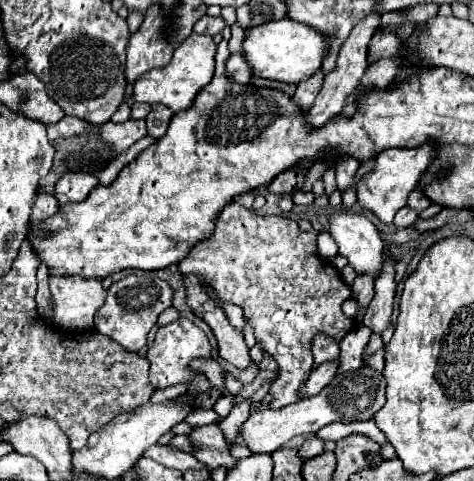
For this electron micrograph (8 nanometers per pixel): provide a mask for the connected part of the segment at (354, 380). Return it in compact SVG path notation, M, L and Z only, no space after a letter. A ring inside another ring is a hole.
M362 366L354 372L338 374L332 384L320 390L318 396L300 400L296 404L288 404L280 410L256 410L250 414L250 418L242 424L240 436L244 438L246 448L252 452L274 452L282 444L286 444L290 438L298 434L310 434L318 432L322 426L330 422L356 422L356 420L370 420L386 402L384 398L386 380L382 374L374 372L370 366Z

